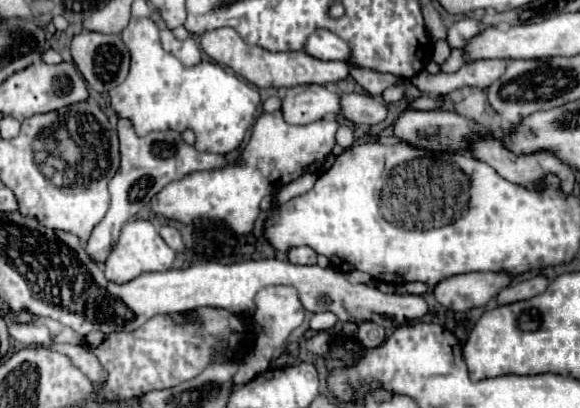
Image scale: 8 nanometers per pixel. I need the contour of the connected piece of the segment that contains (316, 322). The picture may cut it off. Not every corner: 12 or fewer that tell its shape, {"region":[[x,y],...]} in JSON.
{"region":[[333,313],[313,315],[309,327],[327,331],[337,317]]}

